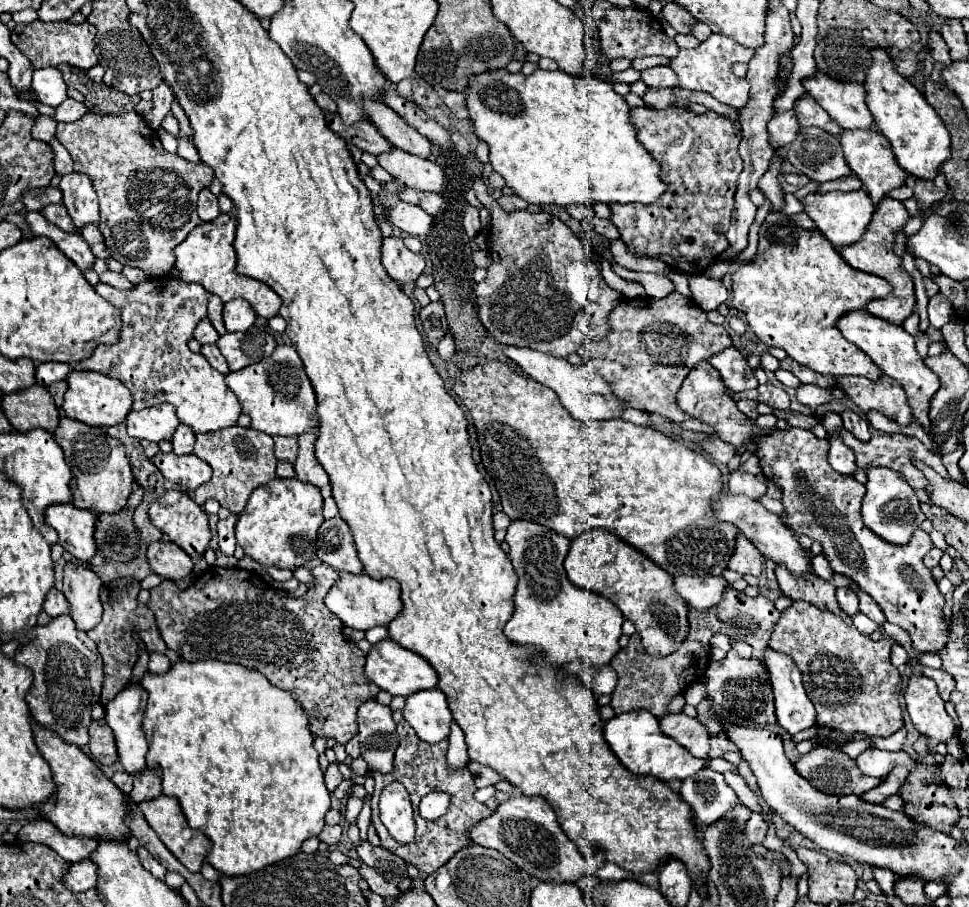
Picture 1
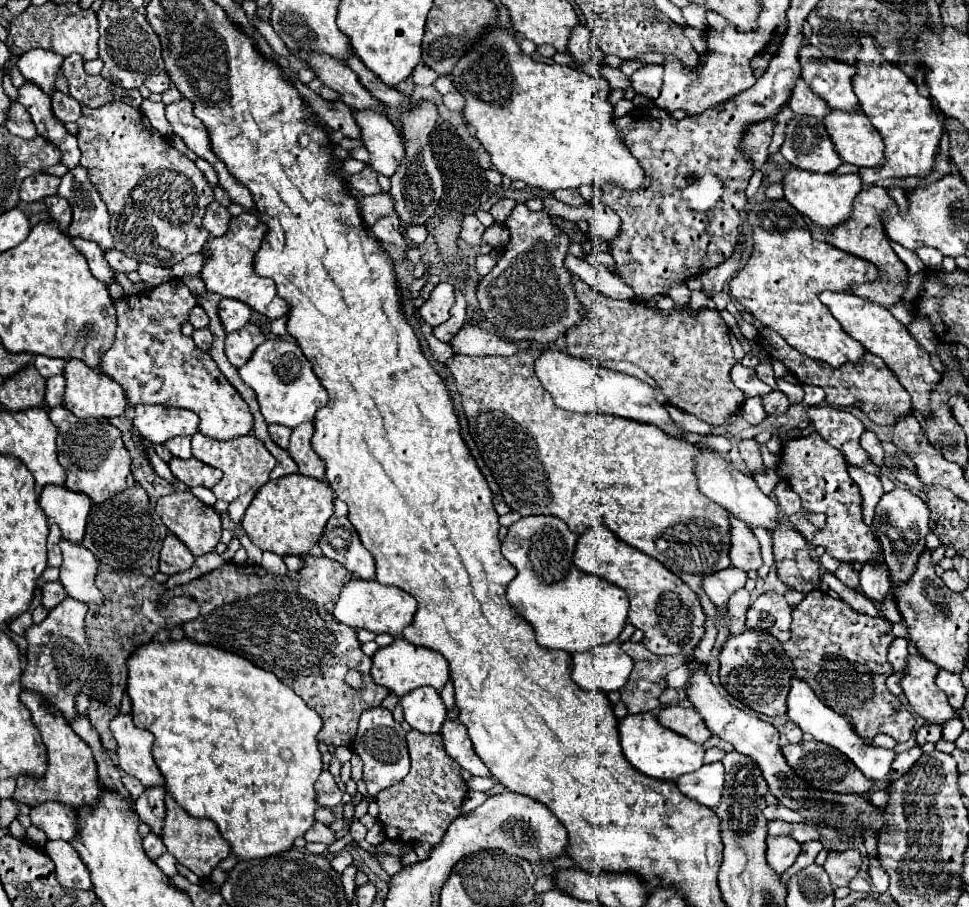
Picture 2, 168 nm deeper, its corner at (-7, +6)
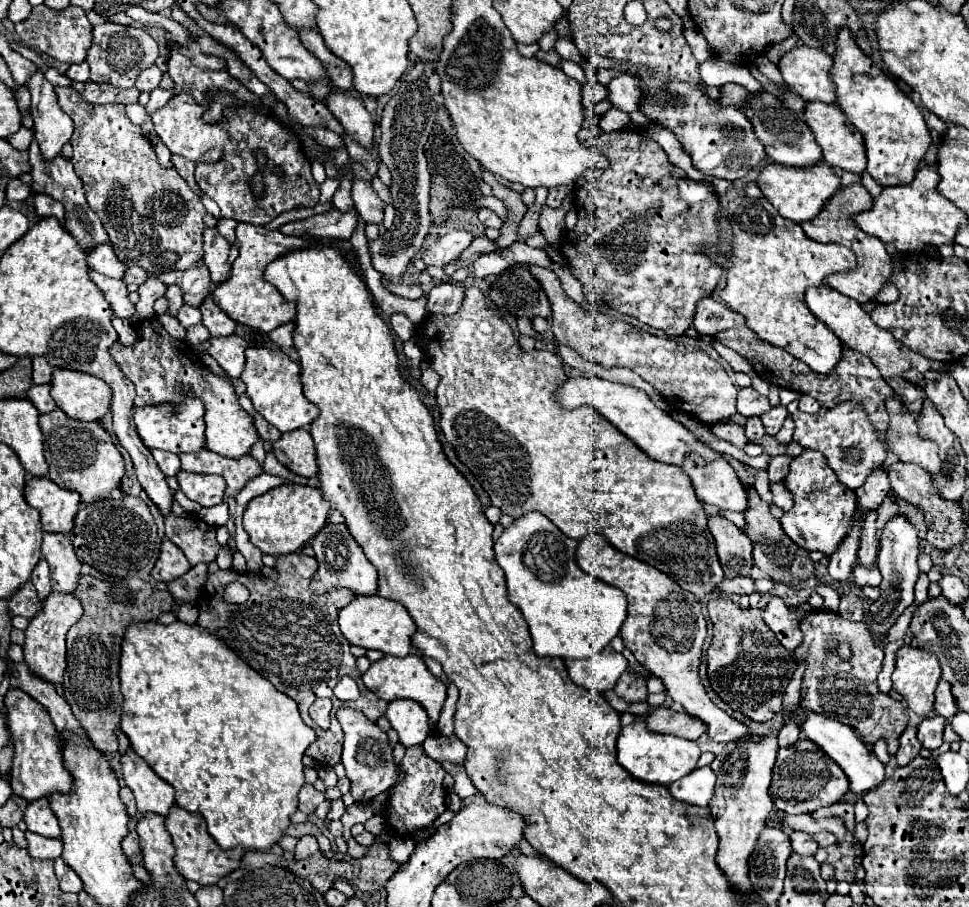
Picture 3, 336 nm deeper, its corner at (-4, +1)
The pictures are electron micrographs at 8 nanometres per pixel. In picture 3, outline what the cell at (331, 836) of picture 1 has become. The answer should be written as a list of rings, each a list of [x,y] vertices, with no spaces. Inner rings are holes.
[[[305,835],[299,839],[297,847],[295,847],[295,859],[305,859],[305,857],[311,857],[319,851],[319,845],[317,845],[317,839],[313,835]]]

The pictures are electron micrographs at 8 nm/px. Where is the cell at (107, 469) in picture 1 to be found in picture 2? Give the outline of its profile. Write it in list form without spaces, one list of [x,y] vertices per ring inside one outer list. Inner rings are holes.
[[[56,406],[48,412],[50,420],[58,428],[58,462],[66,470],[64,486],[72,492],[86,494],[92,502],[104,502],[112,494],[120,494],[128,486],[130,456],[122,444],[122,434],[108,420],[76,418],[64,406]]]

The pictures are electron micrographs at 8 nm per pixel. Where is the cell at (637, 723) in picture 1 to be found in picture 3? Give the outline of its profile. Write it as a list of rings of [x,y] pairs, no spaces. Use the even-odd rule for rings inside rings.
[[[637,719],[635,723],[621,729],[617,739],[617,761],[635,777],[645,783],[657,783],[657,785],[671,785],[673,781],[689,775],[699,759],[701,751],[697,743],[675,737],[675,735],[661,735],[647,729],[643,719]]]

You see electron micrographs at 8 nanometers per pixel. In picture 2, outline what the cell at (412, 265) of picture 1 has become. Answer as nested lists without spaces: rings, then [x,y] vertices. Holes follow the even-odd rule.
[[[386,214],[384,218],[378,218],[370,230],[378,240],[386,240],[386,242],[392,242],[396,246],[406,248],[406,240],[400,232],[400,222],[398,222],[396,214]]]

